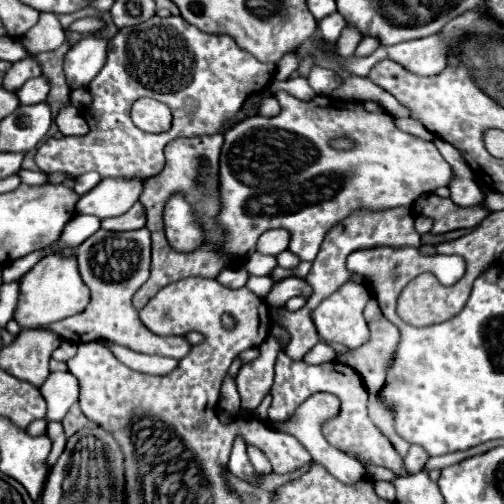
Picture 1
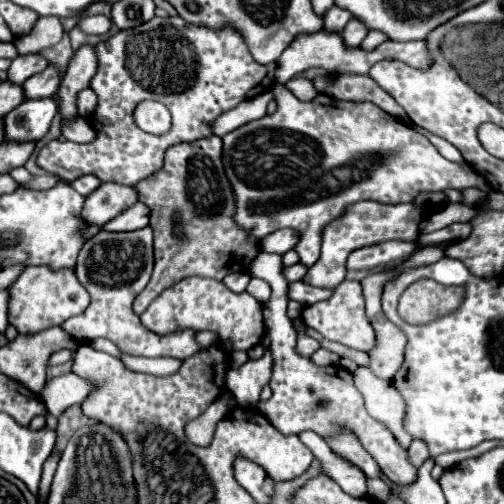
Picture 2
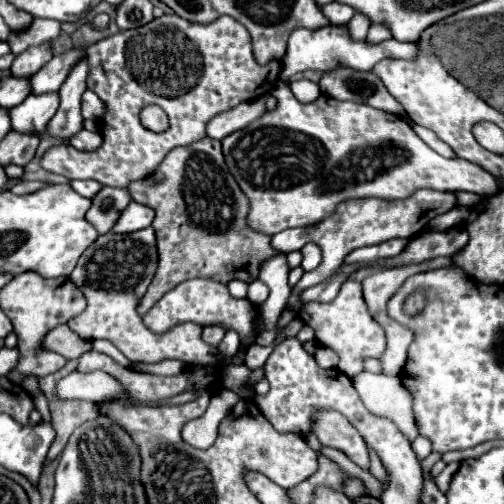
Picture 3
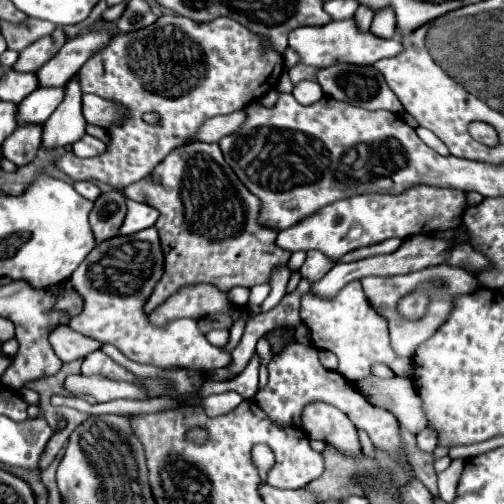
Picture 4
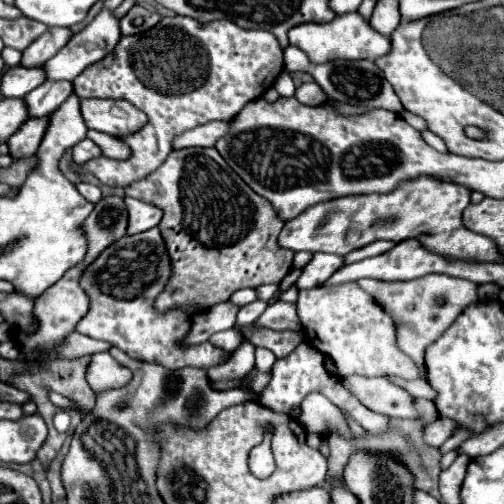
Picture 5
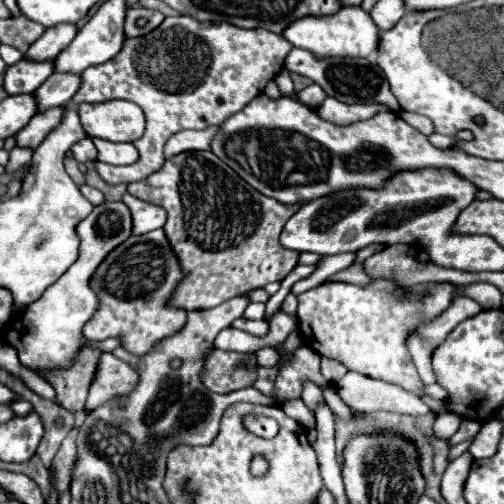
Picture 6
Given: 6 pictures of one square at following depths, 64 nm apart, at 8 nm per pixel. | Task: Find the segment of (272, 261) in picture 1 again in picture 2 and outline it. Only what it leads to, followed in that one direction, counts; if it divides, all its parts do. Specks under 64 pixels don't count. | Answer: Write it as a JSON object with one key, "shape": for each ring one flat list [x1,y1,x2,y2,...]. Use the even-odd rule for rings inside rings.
{"shape":[[262,252,252,262,252,276,266,280,272,288,272,296,264,304,264,320,266,320,264,326,266,326,266,334,272,340,272,344,270,344,270,350,272,350,272,378,270,378,272,396,266,402,258,402,258,410,282,434,300,434,304,430,314,430,320,436,332,436,342,428,352,430,394,486,402,488,402,486,416,482,418,468,408,460,406,448,400,448,400,442,396,442,392,432,388,432,388,428,384,428,384,424,380,424,368,416,368,412,364,408,362,394,354,386,352,374,344,368,344,374,340,376,340,370,336,366,316,366,310,358,300,356,296,352,296,331,287,316,288,280,284,278,282,270,284,270,282,254],[316,400,328,400,328,404,324,404,324,408,318,410]]}

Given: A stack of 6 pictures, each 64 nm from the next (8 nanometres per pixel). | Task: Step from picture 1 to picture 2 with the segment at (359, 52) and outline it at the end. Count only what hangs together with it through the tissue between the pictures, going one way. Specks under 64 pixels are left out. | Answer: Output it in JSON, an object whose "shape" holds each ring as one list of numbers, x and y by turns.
{"shape":[[370,30,368,36,364,38,364,42,362,42,360,46,362,46,364,50,374,50,374,48,380,46,384,40,386,40,386,36,384,36,382,32,372,32,372,30]]}

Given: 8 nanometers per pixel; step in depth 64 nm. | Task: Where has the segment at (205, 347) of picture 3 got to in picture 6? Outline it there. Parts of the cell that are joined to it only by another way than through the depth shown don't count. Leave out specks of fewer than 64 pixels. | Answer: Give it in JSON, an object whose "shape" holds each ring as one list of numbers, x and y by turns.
{"shape":[[164,230,130,236,124,244,114,248,94,272,92,290,100,298,100,310,84,326,84,336,92,342,120,336,128,352,138,356,148,354,156,342,164,336,172,336,186,324,186,312,168,304,180,278,184,278,184,272]]}

